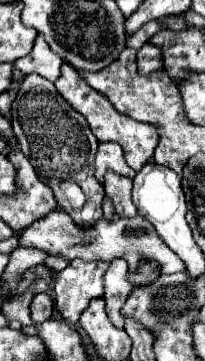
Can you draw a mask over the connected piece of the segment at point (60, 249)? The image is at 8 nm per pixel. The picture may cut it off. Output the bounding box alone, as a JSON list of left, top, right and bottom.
[21,210,185,274]

